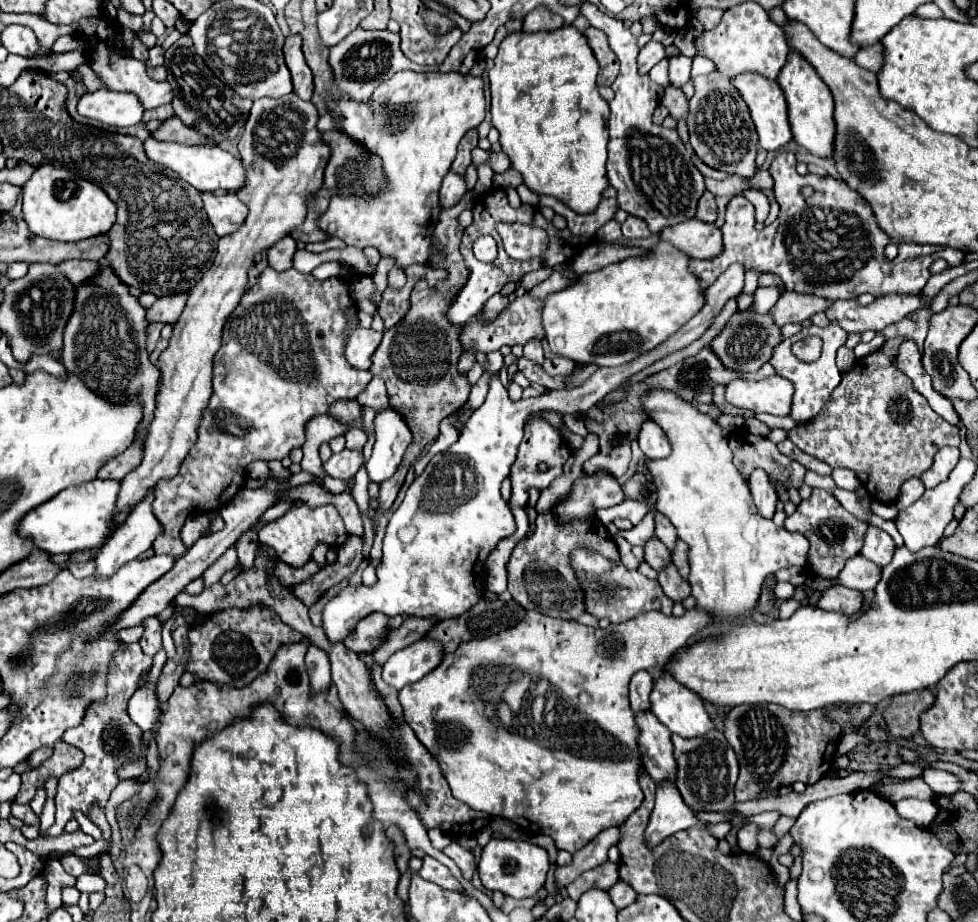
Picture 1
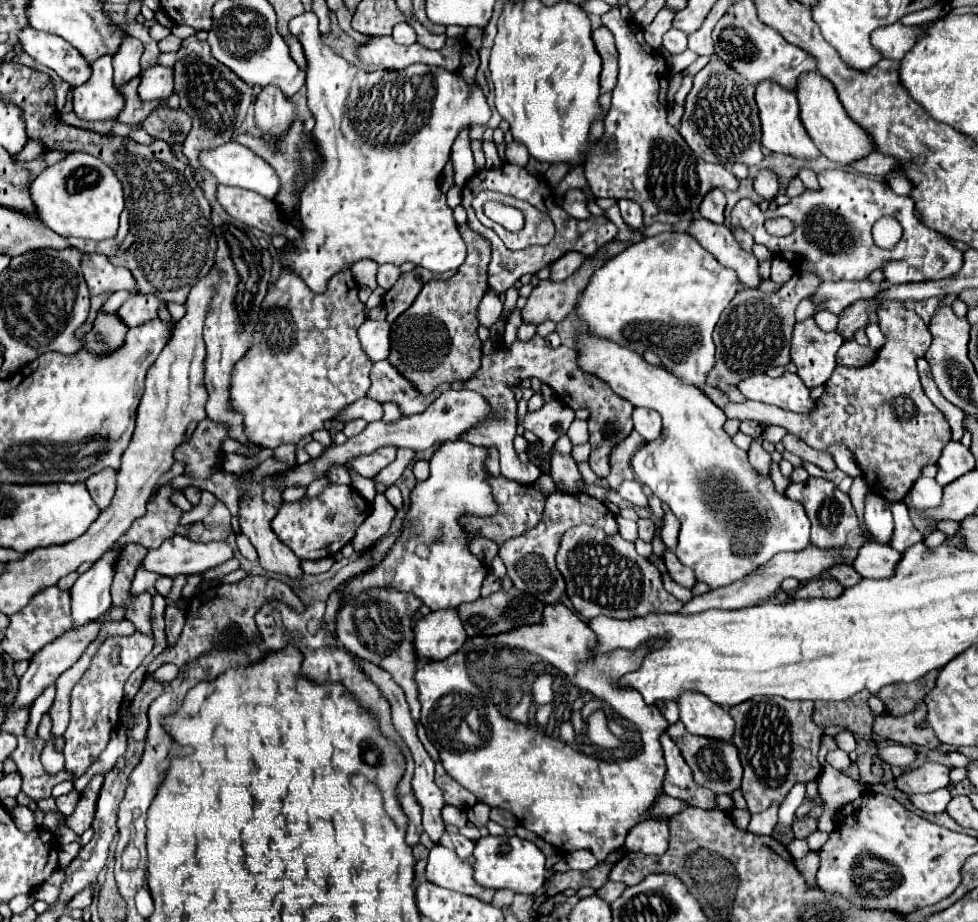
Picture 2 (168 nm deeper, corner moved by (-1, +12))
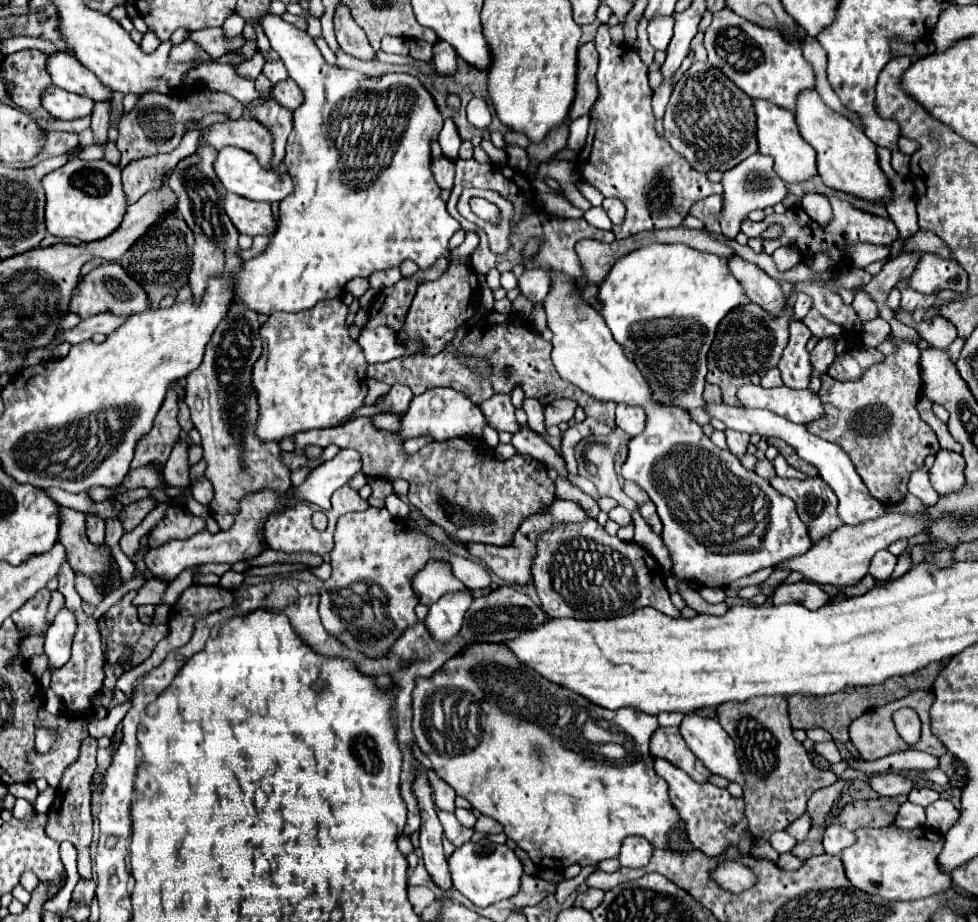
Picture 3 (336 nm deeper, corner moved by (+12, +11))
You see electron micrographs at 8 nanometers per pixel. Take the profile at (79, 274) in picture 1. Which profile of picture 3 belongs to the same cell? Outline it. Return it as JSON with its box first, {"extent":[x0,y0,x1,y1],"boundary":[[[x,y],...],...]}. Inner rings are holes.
{"extent":[69,263,147,319],"boundary":[[[119,263],[99,265],[97,269],[87,273],[85,277],[81,277],[75,287],[71,305],[69,305],[69,309],[73,313],[79,313],[83,319],[87,319],[89,315],[95,315],[95,313],[103,313],[103,311],[111,311],[117,315],[133,315],[133,313],[141,313],[145,307],[147,307],[145,291],[141,291],[141,287],[137,287],[137,281],[133,281],[133,279],[129,279],[129,275],[125,275],[125,269]]]}

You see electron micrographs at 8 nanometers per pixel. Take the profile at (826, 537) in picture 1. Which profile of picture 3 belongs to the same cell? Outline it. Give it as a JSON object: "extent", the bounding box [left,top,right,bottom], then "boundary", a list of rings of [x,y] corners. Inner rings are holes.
{"extent":[769,477,843,543],"boundary":[[[773,477],[769,483],[781,495],[787,495],[795,501],[797,513],[801,521],[807,525],[813,543],[819,543],[823,537],[827,537],[843,525],[837,513],[837,495],[821,477],[805,481]]]}

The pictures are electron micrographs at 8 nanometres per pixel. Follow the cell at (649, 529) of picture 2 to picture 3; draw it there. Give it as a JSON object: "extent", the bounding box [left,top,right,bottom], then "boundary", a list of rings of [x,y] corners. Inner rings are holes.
{"extent":[609,507,631,527],"boundary":[[[615,507],[613,511],[609,511],[609,519],[615,521],[615,523],[619,523],[621,527],[631,525],[631,515],[629,515],[629,511],[625,507]]]}

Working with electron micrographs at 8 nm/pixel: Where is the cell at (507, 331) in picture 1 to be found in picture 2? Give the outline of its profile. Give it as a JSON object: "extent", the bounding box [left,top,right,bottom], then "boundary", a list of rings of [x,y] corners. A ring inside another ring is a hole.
{"extent":[522,242,632,324],"boundary":[[[610,242],[606,244],[604,248],[600,248],[592,258],[586,258],[584,264],[576,270],[576,274],[572,274],[570,278],[566,278],[564,282],[550,282],[550,280],[542,280],[538,288],[532,290],[532,294],[528,296],[528,304],[524,306],[522,310],[522,318],[524,322],[530,322],[530,324],[540,324],[540,322],[546,322],[546,320],[552,320],[552,322],[562,322],[576,306],[578,298],[582,296],[582,290],[586,288],[586,282],[590,280],[592,272],[598,270],[606,260],[610,260],[610,256],[616,256],[620,254],[626,246],[630,246],[632,242]]]}

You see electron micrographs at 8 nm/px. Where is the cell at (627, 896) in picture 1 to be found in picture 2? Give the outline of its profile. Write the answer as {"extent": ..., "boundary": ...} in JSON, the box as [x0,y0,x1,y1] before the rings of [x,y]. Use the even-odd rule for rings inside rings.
{"extent":[596,882,626,904],"boundary":[[[606,882],[606,886],[602,886],[602,888],[596,892],[596,896],[602,898],[604,902],[612,904],[612,902],[622,894],[624,888],[626,888],[626,886],[624,886],[622,882]]]}

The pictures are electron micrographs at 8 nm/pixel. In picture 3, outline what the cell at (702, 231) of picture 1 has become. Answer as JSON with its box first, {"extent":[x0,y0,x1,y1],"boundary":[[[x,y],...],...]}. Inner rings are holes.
{"extent":[727,255,787,315],"boundary":[[[739,255],[727,257],[729,271],[735,275],[735,279],[741,283],[747,299],[753,303],[765,307],[771,315],[779,315],[787,297],[781,293],[775,279],[771,279],[765,271],[761,271],[755,263],[749,263],[741,259]]]}

